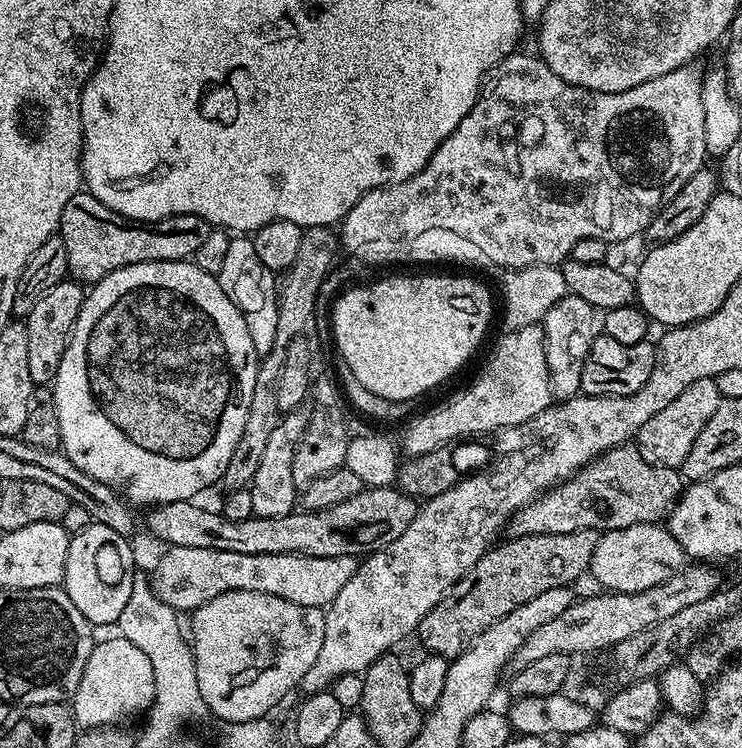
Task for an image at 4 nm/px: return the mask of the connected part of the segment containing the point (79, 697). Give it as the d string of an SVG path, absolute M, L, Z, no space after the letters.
M119 634L113 636L113 640L104 640L101 644L99 641L93 647L86 670L82 670L82 682L78 682L70 697L70 711L84 730L123 725L131 716L147 713L156 699L154 666L150 666L150 658L146 658L134 642Z

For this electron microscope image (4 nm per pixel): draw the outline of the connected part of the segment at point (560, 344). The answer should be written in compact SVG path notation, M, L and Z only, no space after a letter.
M574 295L562 297L554 307L544 315L544 361L548 367L548 383L552 386L552 395L567 398L580 392L582 364L588 356L590 346L604 335L604 312L582 302Z

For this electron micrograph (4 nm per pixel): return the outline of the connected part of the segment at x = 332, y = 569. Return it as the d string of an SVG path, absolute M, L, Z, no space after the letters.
M198 546L169 547L168 553L156 564L150 575L154 594L175 608L177 613L188 614L202 607L210 598L234 590L254 590L281 596L294 602L323 609L350 582L358 567L355 556L318 558L290 554L234 554L226 550L206 550Z

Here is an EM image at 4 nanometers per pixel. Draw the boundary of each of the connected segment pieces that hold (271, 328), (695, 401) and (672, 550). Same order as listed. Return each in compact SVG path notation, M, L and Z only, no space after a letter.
M240 234L230 239L230 247L226 249L226 262L222 262L218 279L226 295L239 306L240 313L246 318L250 338L257 349L270 349L275 342L275 331L278 330L278 280L269 268L262 266L262 258L258 258L254 242L247 235Z
M715 379L696 380L694 386L686 386L686 390L682 390L682 394L678 394L678 398L670 402L670 406L658 410L658 414L654 414L654 418L650 418L650 422L646 422L642 430L638 430L638 434L634 437L634 447L642 454L642 458L646 458L646 462L656 464L659 468L679 469L680 464L686 462L686 454L690 454L690 446L694 446L694 438L702 434L702 426L710 422L710 417L713 416L714 410L718 410L721 399Z
M659 523L635 524L622 530L610 530L597 539L588 572L610 592L641 592L650 590L676 575L685 567L686 557L678 542Z

